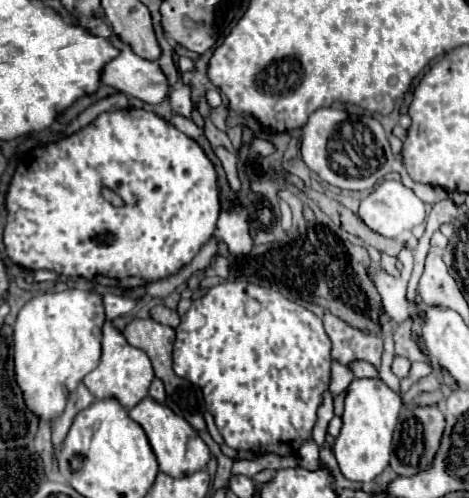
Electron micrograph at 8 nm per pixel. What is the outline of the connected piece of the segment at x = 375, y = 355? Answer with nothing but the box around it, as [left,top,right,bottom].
[323,313,383,367]

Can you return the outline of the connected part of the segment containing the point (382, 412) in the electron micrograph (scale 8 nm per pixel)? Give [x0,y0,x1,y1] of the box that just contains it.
[333,377,401,481]

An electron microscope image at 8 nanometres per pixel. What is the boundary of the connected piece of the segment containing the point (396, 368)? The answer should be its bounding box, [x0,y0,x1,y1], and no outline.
[391,357,411,379]

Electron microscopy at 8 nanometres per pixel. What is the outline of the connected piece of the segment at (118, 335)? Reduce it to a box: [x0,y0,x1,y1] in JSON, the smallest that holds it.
[83,321,153,409]

